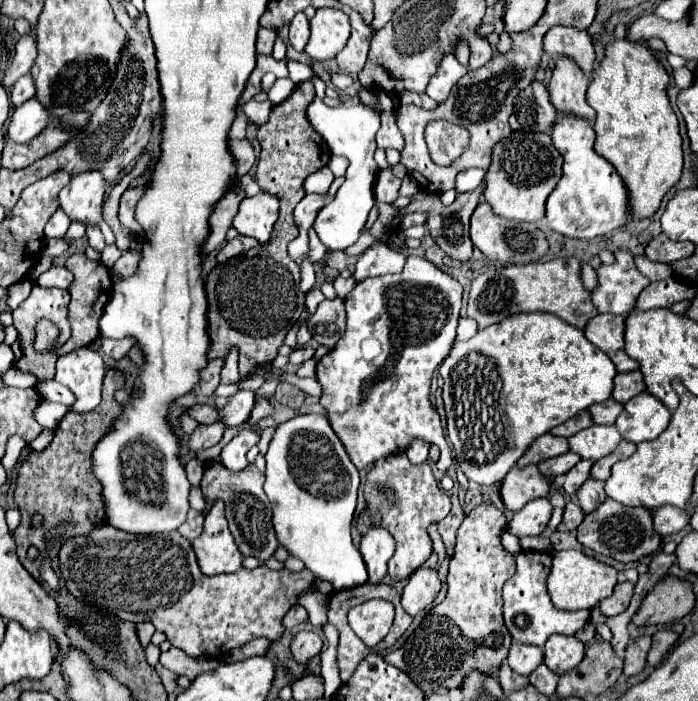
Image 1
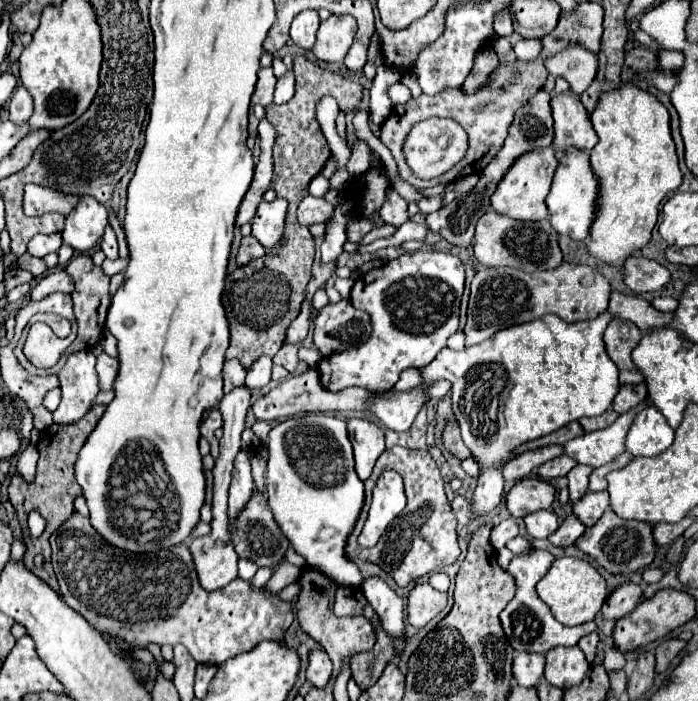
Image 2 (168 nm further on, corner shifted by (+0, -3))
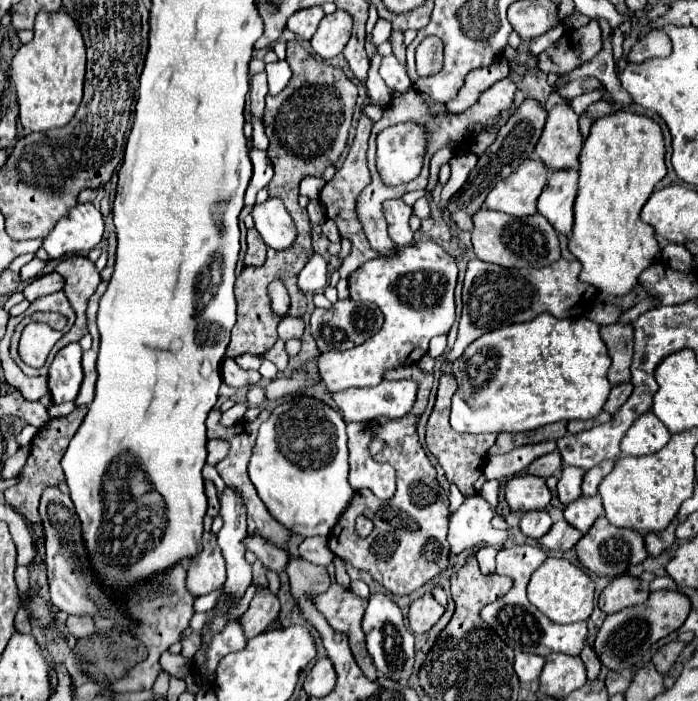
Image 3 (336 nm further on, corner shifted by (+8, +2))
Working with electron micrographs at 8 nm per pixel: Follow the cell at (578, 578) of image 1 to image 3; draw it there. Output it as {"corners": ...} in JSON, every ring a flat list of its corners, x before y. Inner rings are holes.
{"corners":[[549,557,545,563,531,575,529,581,529,601,551,621,555,623,575,623,575,621,587,621,593,613,593,581,591,577,571,565,567,559,555,559]]}

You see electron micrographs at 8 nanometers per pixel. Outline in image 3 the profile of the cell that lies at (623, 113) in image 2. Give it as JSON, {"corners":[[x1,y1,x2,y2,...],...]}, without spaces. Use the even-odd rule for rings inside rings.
{"corners":[[637,113,607,115,591,127,579,161,579,191,569,251,583,265,583,283,593,285,601,297,623,297,637,287,639,275,661,257,655,231,639,217,641,207,667,173,661,127]]}

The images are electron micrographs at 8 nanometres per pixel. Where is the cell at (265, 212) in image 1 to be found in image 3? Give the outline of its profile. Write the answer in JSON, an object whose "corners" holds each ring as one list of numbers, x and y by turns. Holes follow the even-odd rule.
{"corners":[[267,199,265,203,255,205,251,215,255,219,255,229,261,233,263,241,269,247,283,251,295,243,295,223,281,199]]}

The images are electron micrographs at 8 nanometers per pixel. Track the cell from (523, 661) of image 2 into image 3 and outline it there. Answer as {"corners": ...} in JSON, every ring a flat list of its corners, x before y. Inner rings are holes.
{"corners":[[531,653,515,655,515,673,519,675,521,683,531,683,539,679,543,667,545,667,545,659,539,655,531,655]]}

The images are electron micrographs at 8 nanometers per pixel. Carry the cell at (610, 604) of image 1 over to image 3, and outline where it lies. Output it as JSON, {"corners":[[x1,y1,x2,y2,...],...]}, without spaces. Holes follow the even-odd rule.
{"corners":[[619,575,599,595,599,609,605,613,617,613,625,607,647,601,647,597,649,597,649,587,643,585,637,577]]}

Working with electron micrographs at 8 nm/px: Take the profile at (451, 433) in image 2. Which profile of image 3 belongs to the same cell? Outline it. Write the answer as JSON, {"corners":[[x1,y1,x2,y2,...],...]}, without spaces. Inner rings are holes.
{"corners":[[445,371,439,379,439,391,437,391,437,401,433,407,433,413,429,417,427,423,427,449,437,457,439,465,445,469,447,481,457,485,459,491,465,497,471,497,477,493,475,489,475,481,483,475,483,463,487,459,487,451,491,449,491,445,495,443,497,435,489,433,489,435,463,435,451,429,449,425,449,413,451,413,451,397,457,391,457,381,453,377,453,373]]}

